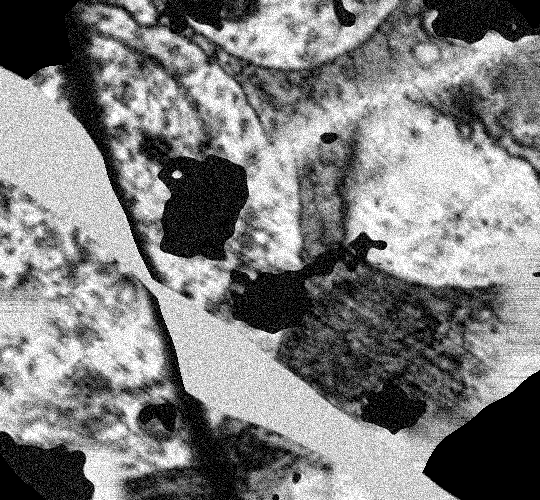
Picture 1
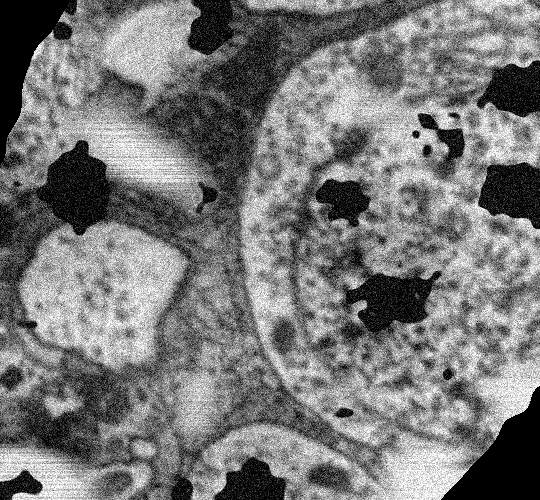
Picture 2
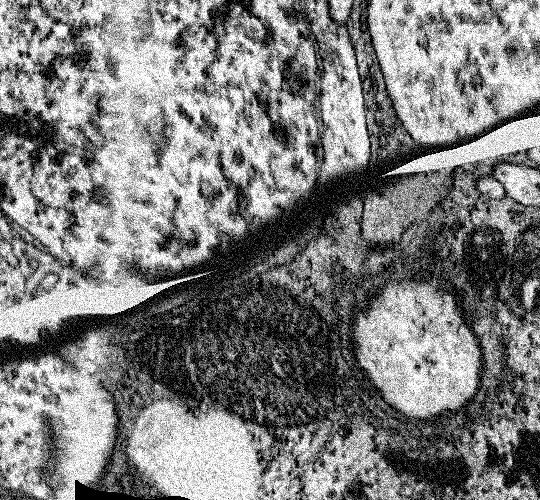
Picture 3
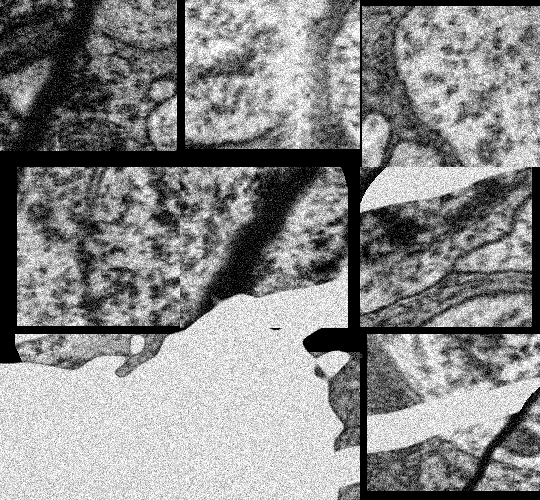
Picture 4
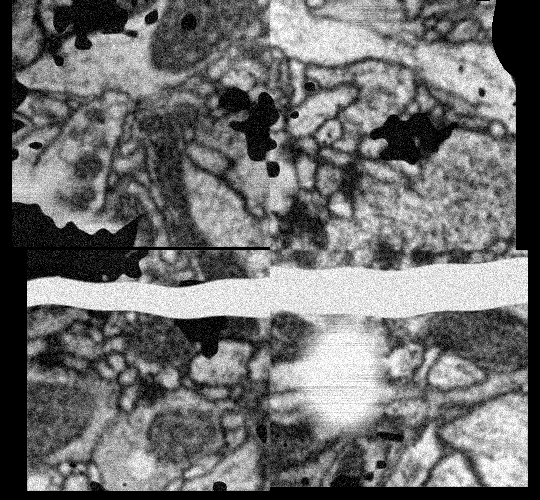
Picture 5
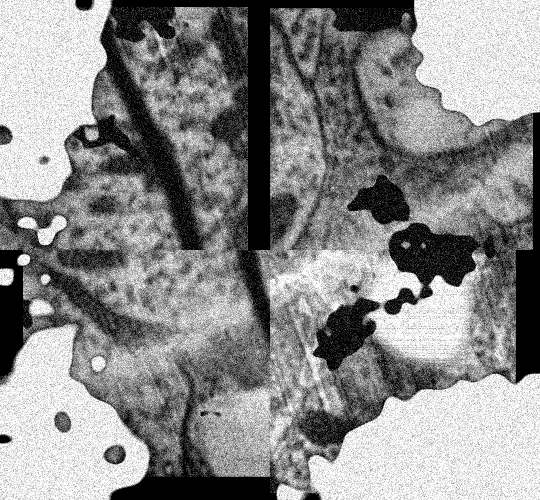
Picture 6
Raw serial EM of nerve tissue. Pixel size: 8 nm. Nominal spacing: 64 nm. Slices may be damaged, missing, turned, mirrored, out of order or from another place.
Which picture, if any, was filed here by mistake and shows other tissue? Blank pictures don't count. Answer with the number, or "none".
5

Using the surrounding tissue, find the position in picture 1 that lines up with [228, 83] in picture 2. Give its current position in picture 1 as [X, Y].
[261, 447]

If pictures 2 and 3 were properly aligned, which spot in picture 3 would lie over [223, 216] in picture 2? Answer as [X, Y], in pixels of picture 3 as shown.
[270, 279]

